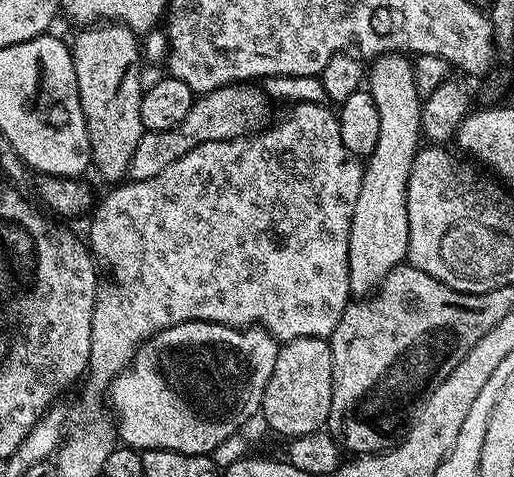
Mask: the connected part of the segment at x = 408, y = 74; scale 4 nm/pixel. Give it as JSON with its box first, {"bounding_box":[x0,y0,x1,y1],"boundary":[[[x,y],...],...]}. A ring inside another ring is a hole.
{"bounding_box":[348,53,422,296],"boundary":[[[403,53],[380,55],[367,71],[366,88],[374,96],[374,104],[378,108],[378,144],[363,163],[362,188],[358,188],[358,204],[354,204],[348,233],[348,289],[356,296],[373,293],[380,285],[380,281],[395,266],[401,265],[407,259],[404,257],[410,254],[408,180],[410,168],[422,146],[420,129],[422,95],[416,86],[416,67],[413,59]]]}

